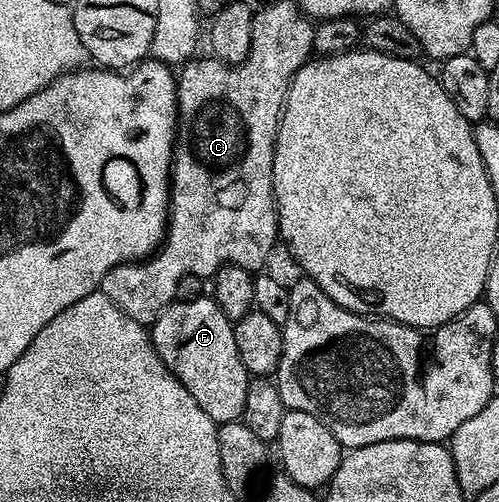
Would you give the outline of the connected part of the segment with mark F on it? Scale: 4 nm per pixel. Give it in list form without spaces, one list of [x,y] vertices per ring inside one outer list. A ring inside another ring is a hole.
[[[202,297],[184,303],[171,303],[157,316],[155,322],[150,324],[149,334],[151,344],[157,349],[161,361],[165,361],[165,365],[179,378],[181,385],[185,385],[185,389],[193,393],[193,401],[197,401],[197,405],[201,405],[201,409],[205,409],[205,413],[209,413],[209,417],[217,425],[242,420],[249,376],[241,361],[241,353],[237,353],[232,320],[227,319],[225,313],[221,313],[214,298]]]

